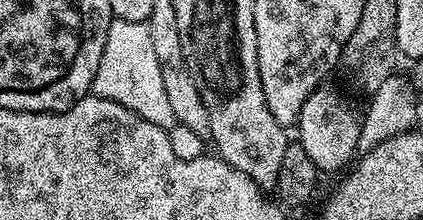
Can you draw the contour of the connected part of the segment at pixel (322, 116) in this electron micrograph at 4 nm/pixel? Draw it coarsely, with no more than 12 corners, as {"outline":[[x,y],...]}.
{"outline":[[324,85],[301,109],[297,142],[320,173],[356,158],[360,112]]}

